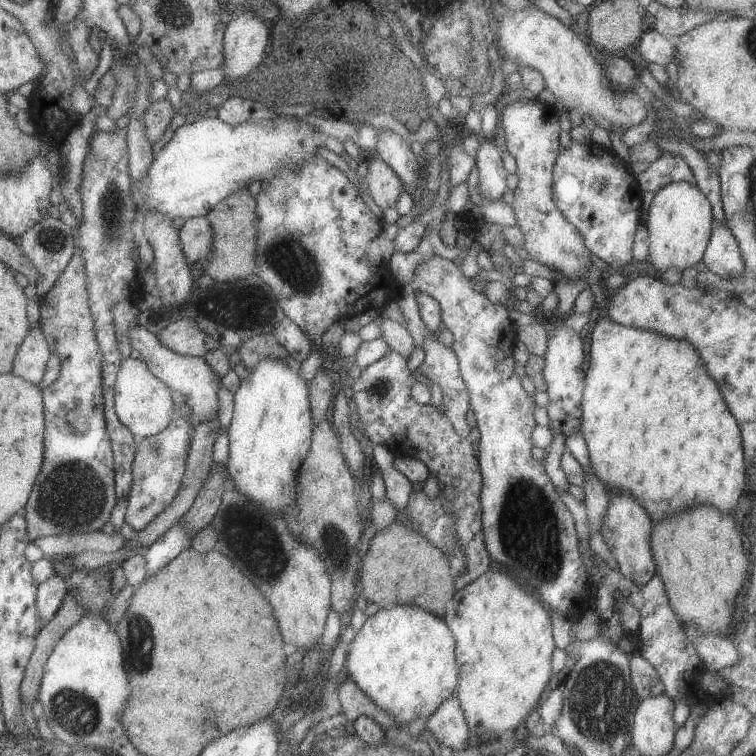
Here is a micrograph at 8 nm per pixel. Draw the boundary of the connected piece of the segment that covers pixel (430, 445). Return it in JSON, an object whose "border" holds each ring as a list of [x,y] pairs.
{"border":[[[388,351],[385,357],[382,357],[379,361],[372,363],[370,366],[367,366],[365,369],[362,370],[361,375],[359,378],[354,379],[352,387],[350,391],[353,394],[354,403],[356,404],[357,408],[357,415],[356,420],[354,421],[356,427],[362,428],[361,436],[370,439],[373,444],[376,445],[384,445],[387,446],[396,457],[410,457],[413,459],[418,459],[422,463],[424,463],[430,472],[431,475],[436,477],[437,483],[439,484],[440,488],[440,498],[442,498],[443,506],[447,506],[447,510],[453,515],[453,525],[457,529],[457,533],[455,534],[455,538],[457,539],[457,544],[461,547],[464,551],[466,562],[465,562],[465,569],[455,578],[455,588],[458,592],[462,590],[467,584],[474,582],[481,574],[488,572],[492,566],[494,566],[493,560],[490,558],[488,549],[485,545],[485,536],[483,531],[483,526],[481,523],[481,490],[483,487],[483,478],[480,472],[479,467],[479,456],[477,450],[474,450],[474,446],[470,443],[471,439],[464,440],[458,433],[457,430],[454,428],[454,425],[451,423],[451,420],[444,414],[442,408],[440,406],[430,405],[421,405],[417,400],[414,400],[414,397],[411,393],[411,388],[414,386],[414,383],[419,379],[416,373],[410,371],[408,369],[407,358],[402,356],[399,352],[396,351]]]}

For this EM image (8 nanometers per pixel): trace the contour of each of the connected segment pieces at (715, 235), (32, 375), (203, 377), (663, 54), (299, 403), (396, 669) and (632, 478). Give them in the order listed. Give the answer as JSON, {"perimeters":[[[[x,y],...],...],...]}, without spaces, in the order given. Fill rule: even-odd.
{"perimeters":[[[[714,219],[712,234],[702,257],[707,270],[724,278],[744,275],[745,264],[735,236],[723,222]]],[[[32,326],[16,353],[13,373],[25,381],[39,385],[43,381],[51,353],[40,326]]],[[[140,324],[130,331],[130,338],[133,349],[140,353],[148,368],[162,382],[165,382],[172,391],[178,391],[184,395],[185,402],[190,407],[191,415],[195,422],[205,421],[217,415],[219,409],[217,382],[220,381],[220,378],[203,357],[175,353],[160,344],[157,335],[146,330]]],[[[645,28],[641,33],[641,41],[636,45],[636,49],[641,52],[646,63],[658,63],[665,67],[669,62],[674,61],[676,54],[676,46],[670,43],[670,39],[651,28]]],[[[276,359],[261,360],[247,379],[241,380],[235,392],[235,405],[229,434],[229,459],[226,466],[235,488],[253,500],[267,513],[283,516],[284,510],[297,500],[299,470],[311,447],[311,436],[315,427],[310,399],[309,384],[299,376],[298,365]]],[[[396,604],[393,607],[380,610],[373,616],[366,616],[366,621],[362,628],[355,634],[353,641],[350,643],[350,650],[347,654],[345,664],[347,665],[348,672],[350,673],[349,678],[358,685],[358,688],[362,690],[362,692],[366,694],[370,700],[373,700],[374,704],[377,704],[382,710],[385,710],[398,725],[402,725],[400,728],[407,730],[407,726],[410,722],[412,722],[412,720],[416,720],[416,718],[424,718],[424,720],[428,720],[446,699],[449,699],[456,694],[456,690],[459,685],[458,662],[455,657],[456,645],[456,638],[444,618],[432,614],[430,611],[424,610],[418,605]]],[[[610,317],[598,318],[590,344],[590,360],[581,398],[581,432],[591,467],[608,491],[616,488],[627,491],[654,521],[698,502],[712,502],[722,512],[733,514],[744,495],[747,472],[740,422],[722,398],[719,384],[706,372],[694,345],[654,331],[625,327]],[[664,498],[668,504],[662,504]]]]}

